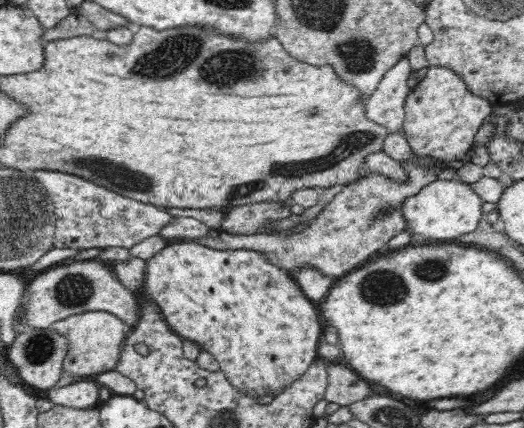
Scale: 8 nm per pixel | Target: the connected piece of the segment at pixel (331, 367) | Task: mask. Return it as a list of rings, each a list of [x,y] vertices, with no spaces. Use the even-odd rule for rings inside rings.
[[[327,362],[327,372],[329,379],[324,399],[328,403],[349,406],[371,397],[369,385],[359,379],[353,369],[345,369],[345,366],[337,362]]]

